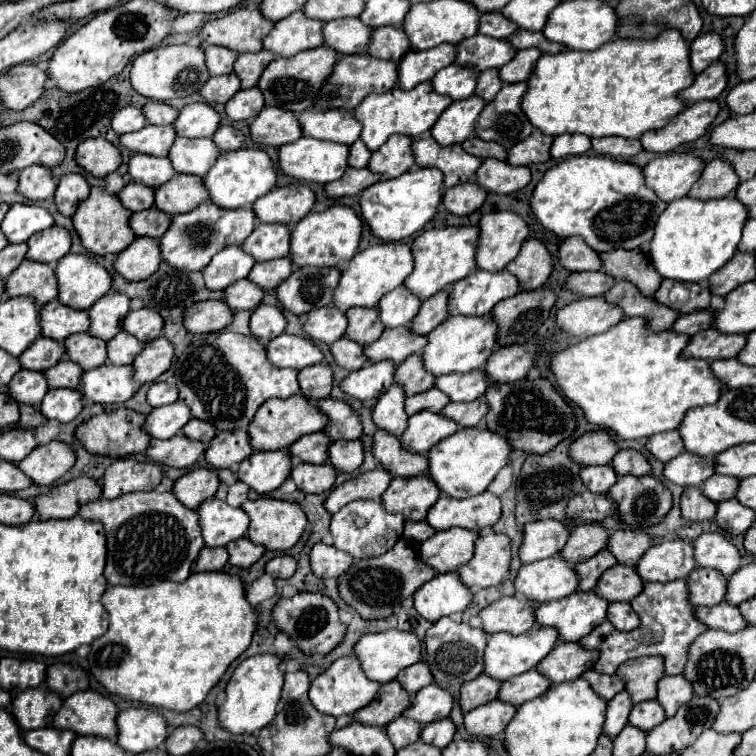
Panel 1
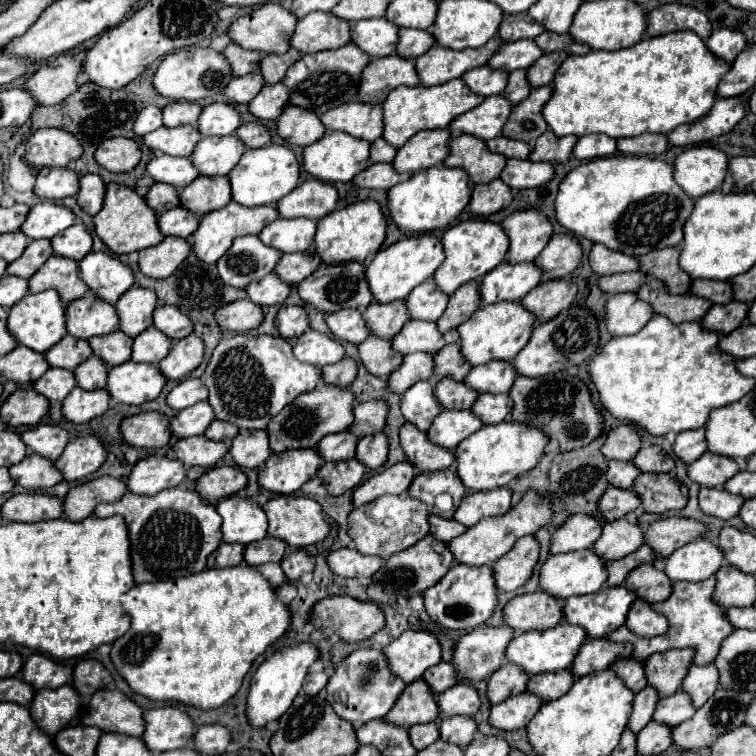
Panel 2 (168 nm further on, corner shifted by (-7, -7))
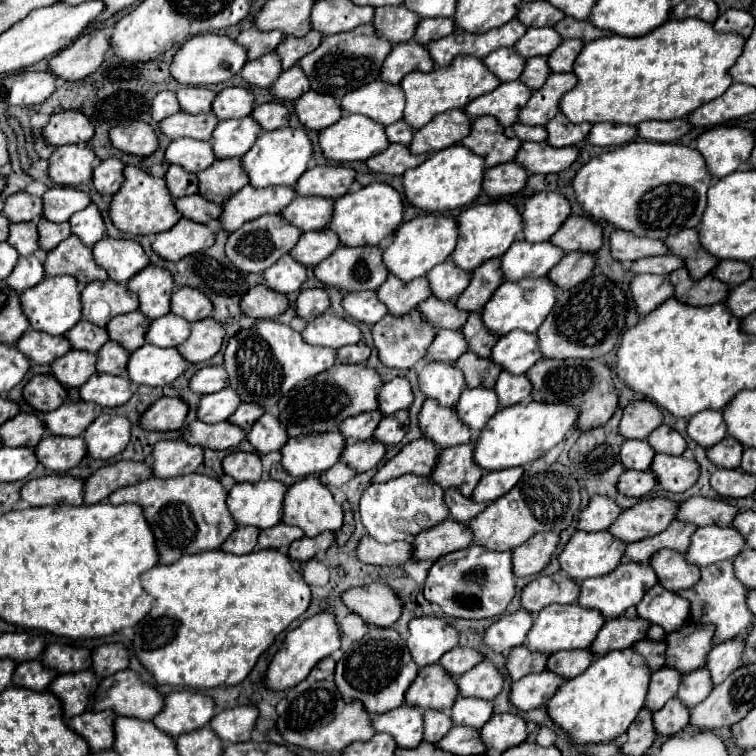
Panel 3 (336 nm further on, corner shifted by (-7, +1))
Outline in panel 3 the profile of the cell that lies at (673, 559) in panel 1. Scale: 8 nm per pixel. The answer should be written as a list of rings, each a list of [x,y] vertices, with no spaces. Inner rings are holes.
[[[701,526],[691,536],[687,560],[691,560],[691,564],[709,566],[721,560],[735,558],[745,546],[747,542],[733,526]]]

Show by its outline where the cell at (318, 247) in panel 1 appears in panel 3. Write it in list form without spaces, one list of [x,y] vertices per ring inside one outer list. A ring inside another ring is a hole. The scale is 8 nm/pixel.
[[[375,182],[357,192],[349,192],[335,200],[335,212],[329,228],[339,234],[343,246],[377,246],[403,220],[403,198],[389,184]]]

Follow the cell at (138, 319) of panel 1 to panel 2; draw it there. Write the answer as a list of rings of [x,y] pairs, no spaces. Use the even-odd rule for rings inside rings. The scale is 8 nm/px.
[[[159,306],[153,312],[153,326],[171,340],[181,340],[183,336],[191,334],[191,320],[171,306]]]

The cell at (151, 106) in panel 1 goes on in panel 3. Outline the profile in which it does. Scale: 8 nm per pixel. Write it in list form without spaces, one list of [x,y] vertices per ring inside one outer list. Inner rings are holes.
[[[185,86],[177,92],[177,100],[181,104],[181,110],[183,112],[189,112],[189,114],[199,114],[199,112],[209,112],[211,110],[211,104],[215,100],[215,92],[209,90],[209,88],[195,88],[195,86]]]

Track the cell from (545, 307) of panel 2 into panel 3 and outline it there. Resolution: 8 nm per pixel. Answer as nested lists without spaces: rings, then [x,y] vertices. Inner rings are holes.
[[[569,252],[563,256],[563,260],[549,272],[549,278],[563,290],[575,288],[583,280],[589,278],[597,264],[595,252]]]

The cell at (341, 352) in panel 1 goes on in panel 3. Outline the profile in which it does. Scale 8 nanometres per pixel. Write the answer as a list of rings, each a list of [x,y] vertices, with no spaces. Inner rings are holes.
[[[413,308],[405,316],[391,316],[391,314],[387,314],[383,320],[379,320],[373,326],[373,340],[375,340],[375,348],[379,352],[379,360],[385,366],[399,368],[399,370],[413,368],[419,360],[423,360],[427,356],[427,348],[431,346],[435,334],[437,334],[435,326],[429,324],[423,318],[423,314],[419,312],[419,308]]]

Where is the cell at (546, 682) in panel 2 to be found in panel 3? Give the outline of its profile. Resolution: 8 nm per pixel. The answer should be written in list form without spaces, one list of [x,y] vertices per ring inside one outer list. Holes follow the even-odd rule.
[[[589,648],[583,650],[563,650],[563,652],[555,652],[549,662],[547,662],[547,670],[567,678],[575,678],[579,676],[585,668],[591,666],[595,654]]]

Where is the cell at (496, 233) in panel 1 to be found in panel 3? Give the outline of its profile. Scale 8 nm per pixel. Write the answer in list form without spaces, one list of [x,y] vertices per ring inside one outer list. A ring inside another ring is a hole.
[[[539,192],[531,196],[523,208],[525,238],[529,242],[549,240],[569,218],[571,204],[557,192]]]

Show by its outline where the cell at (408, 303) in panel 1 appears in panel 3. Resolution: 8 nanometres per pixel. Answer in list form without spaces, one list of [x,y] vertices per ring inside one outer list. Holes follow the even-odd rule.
[[[449,258],[449,260],[441,262],[439,266],[435,266],[431,272],[427,272],[427,280],[431,282],[433,296],[437,296],[439,300],[449,300],[453,296],[457,298],[469,286],[471,272],[461,270]]]

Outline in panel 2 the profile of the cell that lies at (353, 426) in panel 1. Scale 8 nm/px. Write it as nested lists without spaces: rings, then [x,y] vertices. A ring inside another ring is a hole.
[[[379,400],[357,404],[353,408],[353,414],[355,414],[355,422],[351,424],[349,432],[355,434],[357,438],[371,436],[371,434],[381,432],[383,426],[385,426],[387,404],[385,402],[379,402]]]

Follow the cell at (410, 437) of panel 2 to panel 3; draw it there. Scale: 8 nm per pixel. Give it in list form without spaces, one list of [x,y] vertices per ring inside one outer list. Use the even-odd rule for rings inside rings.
[[[427,398],[423,404],[423,410],[419,414],[419,426],[425,436],[441,448],[465,444],[471,440],[471,432],[457,416],[455,406],[443,408],[437,400],[431,398]]]

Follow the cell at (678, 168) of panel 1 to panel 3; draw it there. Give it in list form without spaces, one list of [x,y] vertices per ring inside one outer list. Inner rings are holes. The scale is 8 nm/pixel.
[[[713,126],[697,138],[697,150],[703,154],[713,178],[743,168],[753,148],[753,134],[741,126]]]

